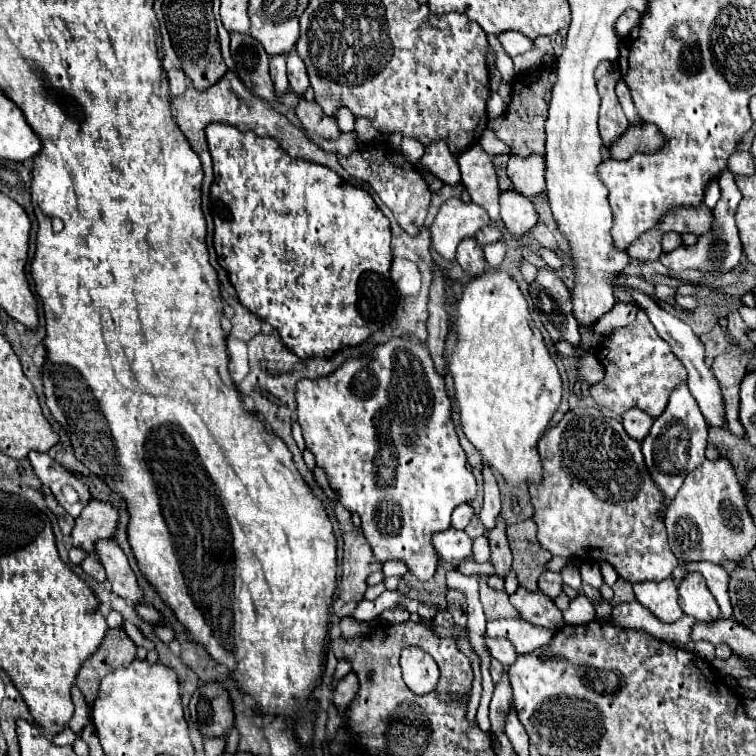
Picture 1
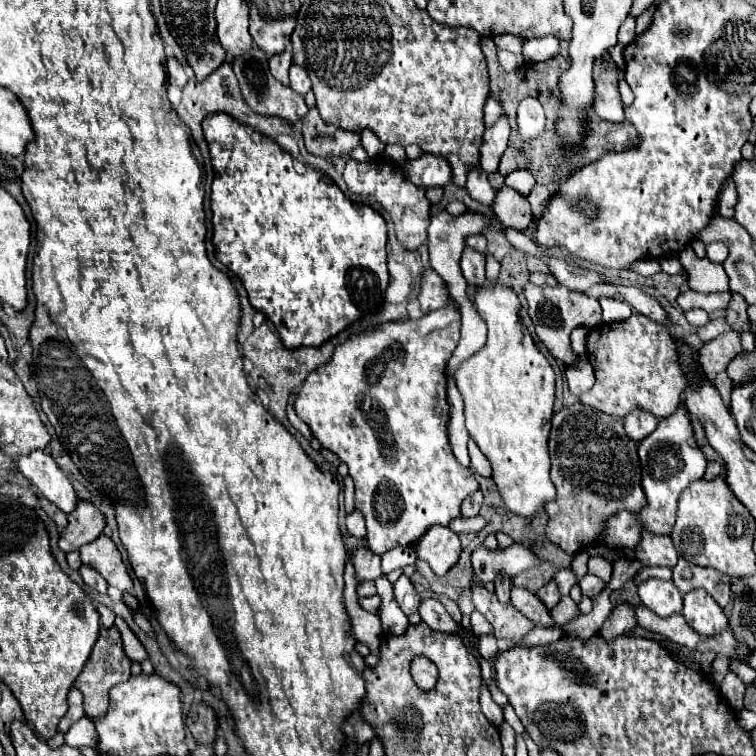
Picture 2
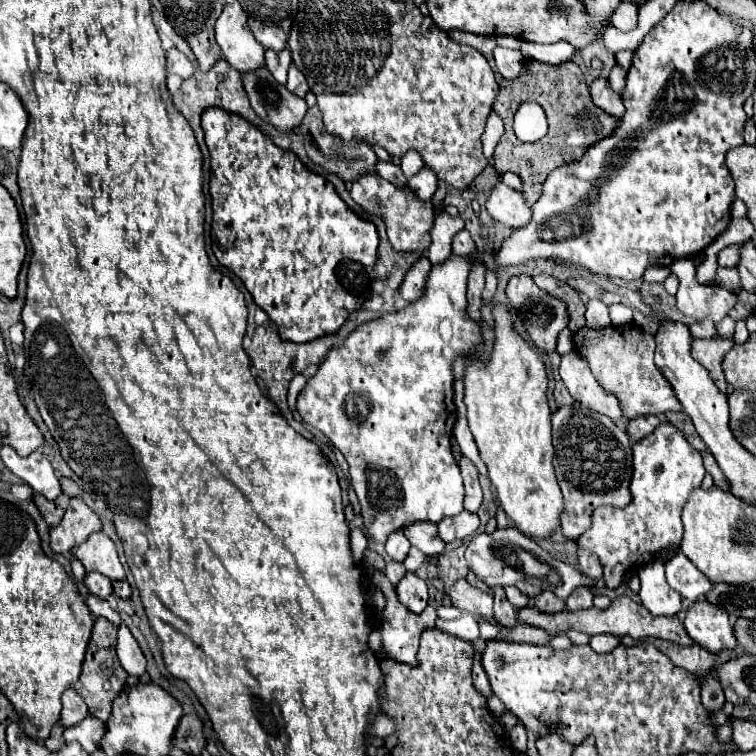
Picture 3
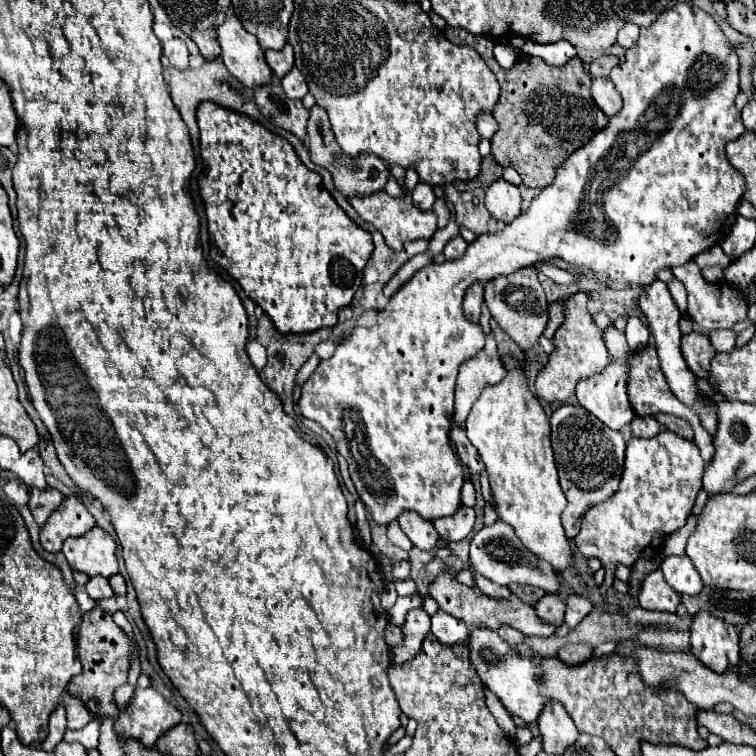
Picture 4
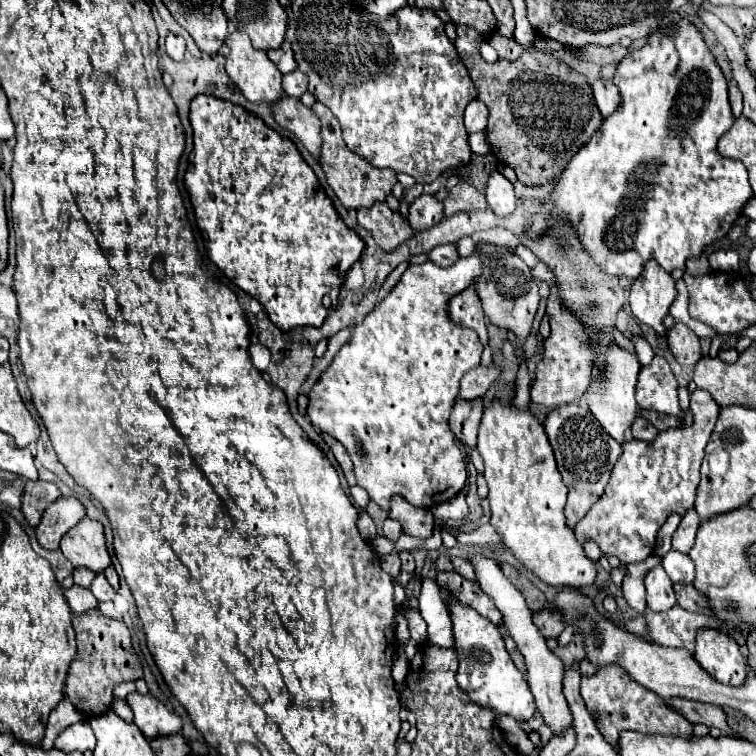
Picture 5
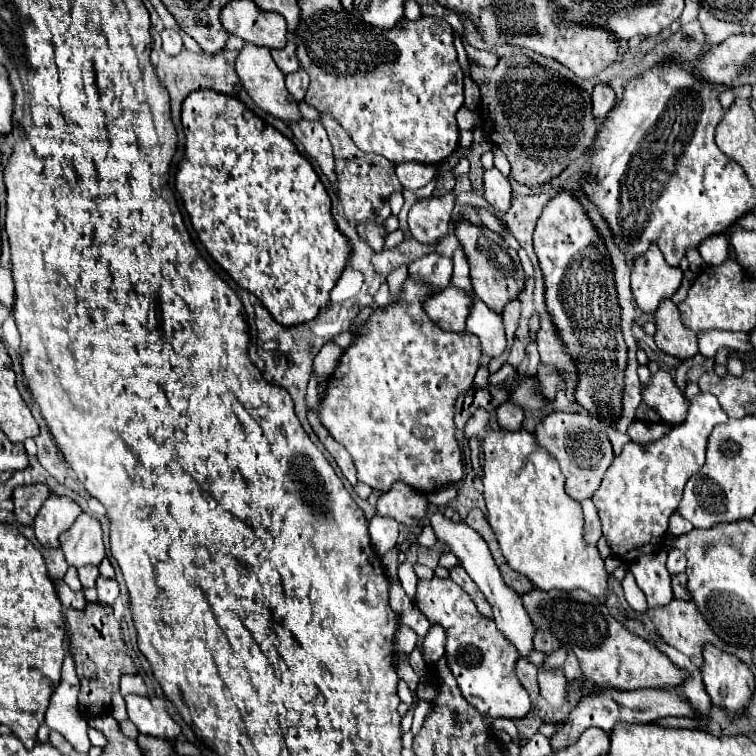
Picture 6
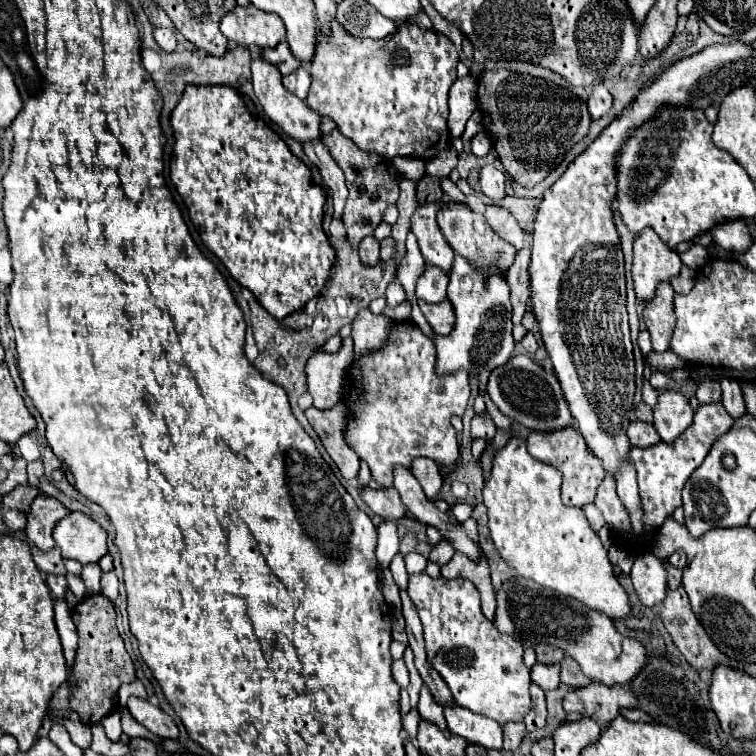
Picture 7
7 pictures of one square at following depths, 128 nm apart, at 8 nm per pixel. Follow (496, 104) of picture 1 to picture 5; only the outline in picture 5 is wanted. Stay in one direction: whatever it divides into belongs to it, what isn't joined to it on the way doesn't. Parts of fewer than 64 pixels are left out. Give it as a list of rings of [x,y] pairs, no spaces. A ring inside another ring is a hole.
[[[472,100],[472,102],[466,106],[466,112],[464,112],[466,132],[468,132],[468,134],[484,132],[486,122],[488,122],[488,108],[486,108],[486,104],[482,104],[480,100]]]

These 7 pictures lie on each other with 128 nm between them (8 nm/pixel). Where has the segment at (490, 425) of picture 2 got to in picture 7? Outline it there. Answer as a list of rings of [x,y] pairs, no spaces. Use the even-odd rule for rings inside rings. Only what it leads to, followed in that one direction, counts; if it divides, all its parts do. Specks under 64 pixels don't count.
[[[510,438],[508,444],[496,452],[492,460],[492,474],[484,484],[484,504],[488,506],[488,528],[496,550],[508,566],[512,566],[520,576],[532,578],[536,584],[556,590],[562,596],[580,600],[586,608],[604,612],[610,620],[624,620],[632,616],[632,606],[626,590],[616,580],[612,564],[608,560],[608,550],[602,546],[598,534],[590,528],[582,508],[570,508],[560,500],[560,472],[548,464],[532,458],[526,450],[526,442],[520,438]]]

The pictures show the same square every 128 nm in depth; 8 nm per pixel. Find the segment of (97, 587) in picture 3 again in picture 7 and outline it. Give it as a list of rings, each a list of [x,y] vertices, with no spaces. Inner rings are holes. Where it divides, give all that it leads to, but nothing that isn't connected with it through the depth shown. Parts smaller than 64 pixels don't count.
[[[114,572],[102,574],[102,590],[100,590],[108,600],[118,598],[118,576]]]

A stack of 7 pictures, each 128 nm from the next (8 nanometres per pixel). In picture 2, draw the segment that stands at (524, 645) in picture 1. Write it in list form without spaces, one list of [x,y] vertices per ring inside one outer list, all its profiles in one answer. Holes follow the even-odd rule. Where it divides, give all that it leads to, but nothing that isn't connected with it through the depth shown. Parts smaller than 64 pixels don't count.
[[[472,612],[472,616],[470,616],[470,624],[472,624],[472,632],[476,634],[476,636],[480,636],[482,632],[492,632],[492,626],[488,624],[488,620],[480,614],[480,612]],[[536,626],[530,634],[528,634],[528,638],[524,640],[524,644],[526,646],[540,646],[540,644],[552,644],[552,642],[556,642],[560,636],[564,636],[564,630],[562,628],[540,628],[540,626]]]

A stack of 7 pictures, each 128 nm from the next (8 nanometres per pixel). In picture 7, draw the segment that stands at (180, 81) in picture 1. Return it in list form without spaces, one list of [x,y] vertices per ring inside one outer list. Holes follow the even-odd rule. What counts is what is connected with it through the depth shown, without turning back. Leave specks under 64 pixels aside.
[[[154,28],[154,40],[164,52],[174,52],[176,50],[176,38],[174,32],[168,28]]]

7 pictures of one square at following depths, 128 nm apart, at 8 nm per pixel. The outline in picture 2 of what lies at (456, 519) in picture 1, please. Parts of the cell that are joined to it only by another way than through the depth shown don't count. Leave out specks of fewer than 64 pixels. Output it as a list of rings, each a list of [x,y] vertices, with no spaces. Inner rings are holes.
[[[478,490],[478,492],[472,492],[472,496],[468,496],[464,502],[462,502],[462,516],[478,516],[478,512],[480,512],[480,506],[482,506],[482,500],[484,500],[484,496],[482,496],[482,492]]]

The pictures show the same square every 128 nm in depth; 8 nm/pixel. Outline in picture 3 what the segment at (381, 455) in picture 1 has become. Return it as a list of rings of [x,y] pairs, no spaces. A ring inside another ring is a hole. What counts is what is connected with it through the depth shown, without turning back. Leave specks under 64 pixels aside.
[[[478,254],[460,258],[460,256],[452,256],[442,264],[432,266],[428,278],[426,278],[426,288],[424,288],[424,296],[416,302],[410,302],[404,310],[398,312],[388,312],[372,322],[366,322],[362,326],[358,326],[346,340],[342,346],[334,346],[328,356],[322,360],[322,364],[318,366],[316,374],[308,378],[304,390],[298,394],[298,412],[302,416],[302,420],[306,424],[312,424],[314,428],[318,428],[324,436],[330,438],[330,442],[344,454],[346,462],[350,464],[350,476],[352,476],[352,486],[354,492],[358,494],[360,506],[362,506],[362,516],[364,516],[364,528],[368,530],[370,538],[376,542],[386,542],[388,534],[402,530],[404,526],[416,522],[416,520],[426,520],[426,522],[440,522],[444,516],[456,516],[460,514],[462,508],[462,498],[464,498],[464,488],[462,488],[462,476],[460,476],[460,468],[452,456],[450,450],[450,432],[454,428],[456,422],[456,408],[452,402],[454,396],[454,362],[460,354],[468,352],[468,350],[476,350],[482,342],[482,334],[480,334],[480,326],[478,322],[474,322],[472,318],[468,318],[466,314],[466,278],[470,272],[470,266],[478,260]]]

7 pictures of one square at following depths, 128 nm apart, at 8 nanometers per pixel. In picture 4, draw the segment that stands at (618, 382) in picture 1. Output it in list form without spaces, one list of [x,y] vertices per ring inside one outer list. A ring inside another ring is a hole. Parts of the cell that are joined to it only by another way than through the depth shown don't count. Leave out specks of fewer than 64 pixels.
[[[584,292],[566,294],[560,298],[560,302],[564,306],[564,322],[554,332],[552,338],[554,352],[550,354],[548,364],[536,376],[536,396],[550,404],[568,402],[580,380],[598,374],[610,362],[608,350],[604,346],[604,330],[598,324],[594,324],[594,318],[586,308],[586,294]],[[646,346],[640,352],[634,352],[630,358],[630,378],[628,378],[628,396],[630,396],[630,404],[634,408],[634,412],[638,416],[656,416],[660,412],[664,414],[672,414],[688,420],[694,428],[694,440],[702,452],[702,458],[706,462],[710,462],[710,456],[714,454],[714,446],[712,446],[712,438],[706,432],[706,428],[700,424],[700,418],[696,416],[696,412],[692,412],[692,408],[688,408],[686,404],[682,404],[680,400],[676,400],[676,396],[672,396],[668,382],[664,380],[664,372],[660,372],[660,360],[656,356],[656,350],[652,346]],[[708,442],[708,446],[706,446]]]

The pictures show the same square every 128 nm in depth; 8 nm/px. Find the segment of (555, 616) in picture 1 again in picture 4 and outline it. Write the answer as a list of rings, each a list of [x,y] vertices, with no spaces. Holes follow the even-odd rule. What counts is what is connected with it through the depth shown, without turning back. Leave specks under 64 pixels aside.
[[[474,574],[474,584],[480,592],[484,592],[486,596],[492,596],[496,600],[502,600],[502,598],[510,598],[510,590],[506,586],[500,586],[500,584],[494,584],[492,580],[480,576],[480,574]]]

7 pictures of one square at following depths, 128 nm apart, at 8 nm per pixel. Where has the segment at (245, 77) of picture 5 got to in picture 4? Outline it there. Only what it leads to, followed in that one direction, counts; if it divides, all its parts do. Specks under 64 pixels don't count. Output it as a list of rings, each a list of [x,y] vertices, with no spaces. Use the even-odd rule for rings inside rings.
[[[236,16],[226,18],[226,22],[218,28],[218,42],[222,46],[224,66],[246,88],[256,90],[272,82],[274,72],[268,68],[256,36],[246,32]]]

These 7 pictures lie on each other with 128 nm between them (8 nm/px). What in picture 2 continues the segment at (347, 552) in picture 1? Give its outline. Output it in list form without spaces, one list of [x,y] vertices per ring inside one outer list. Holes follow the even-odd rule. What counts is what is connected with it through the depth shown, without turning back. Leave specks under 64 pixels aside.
[[[360,548],[356,552],[352,552],[352,564],[356,568],[356,578],[362,580],[376,580],[382,574],[380,568],[380,556],[376,556],[374,552],[370,552],[368,548]]]

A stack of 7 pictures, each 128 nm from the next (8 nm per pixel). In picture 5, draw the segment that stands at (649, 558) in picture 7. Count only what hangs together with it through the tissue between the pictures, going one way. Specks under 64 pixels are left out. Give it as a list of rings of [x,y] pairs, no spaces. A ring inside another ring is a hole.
[[[660,564],[648,570],[648,574],[644,576],[644,586],[646,586],[646,602],[650,610],[662,612],[676,606],[672,580],[668,580],[668,574]]]

